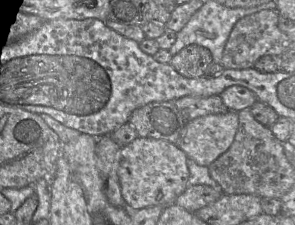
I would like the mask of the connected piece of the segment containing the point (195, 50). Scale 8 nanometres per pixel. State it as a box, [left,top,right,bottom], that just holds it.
[169,44,213,78]

